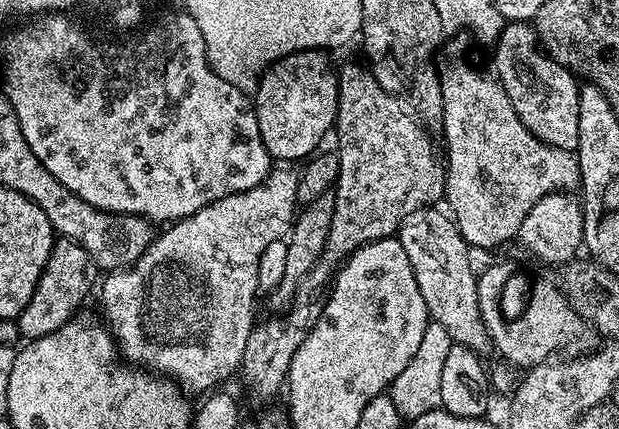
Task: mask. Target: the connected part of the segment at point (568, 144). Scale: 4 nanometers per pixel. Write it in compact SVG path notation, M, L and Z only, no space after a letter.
M524 20L507 23L492 50L493 71L504 86L520 122L524 122L540 142L574 152L580 138L580 84L574 73L542 51L535 29Z

